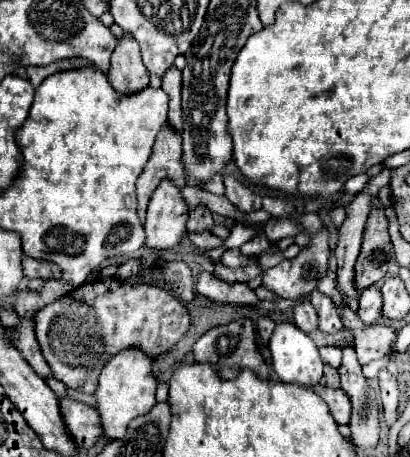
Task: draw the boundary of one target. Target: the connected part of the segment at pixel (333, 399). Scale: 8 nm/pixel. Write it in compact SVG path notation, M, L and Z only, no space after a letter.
M313 386L313 392L317 392L327 404L337 424L347 424L351 420L351 400L343 390L331 390L327 386Z

